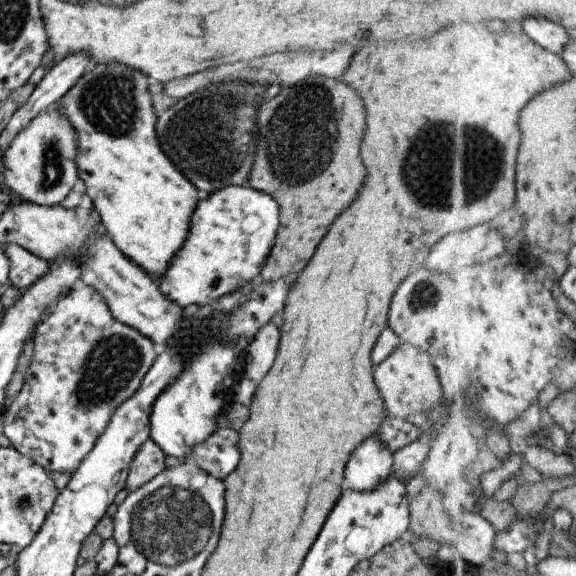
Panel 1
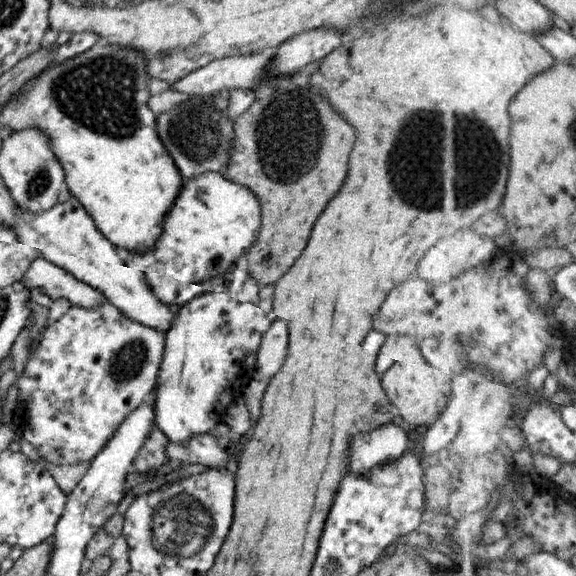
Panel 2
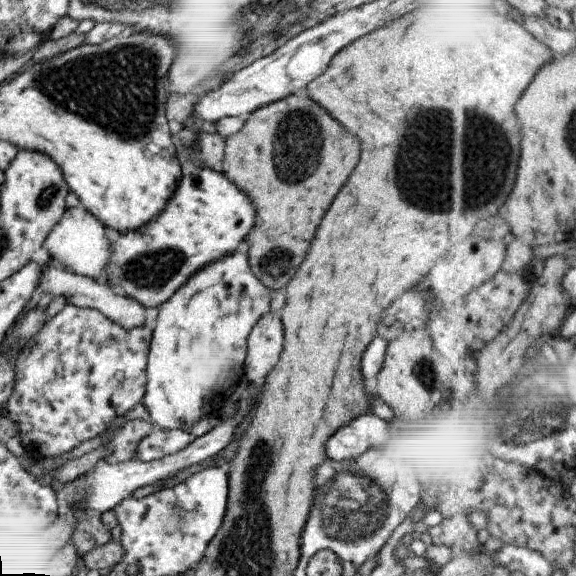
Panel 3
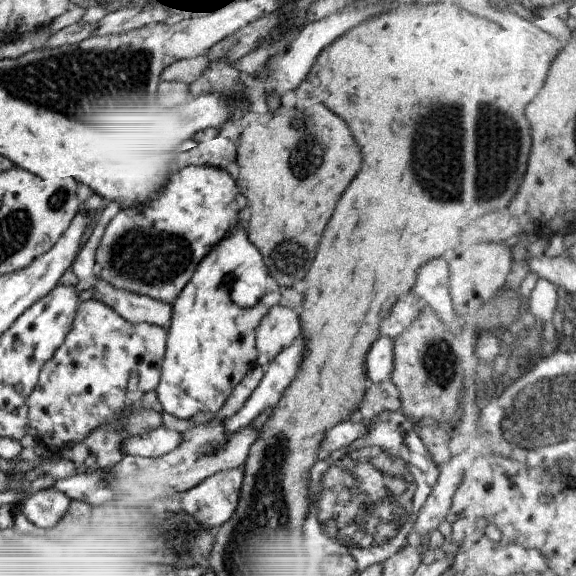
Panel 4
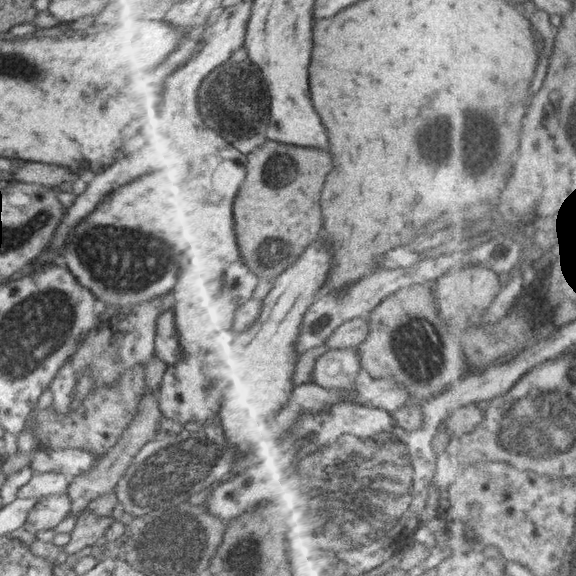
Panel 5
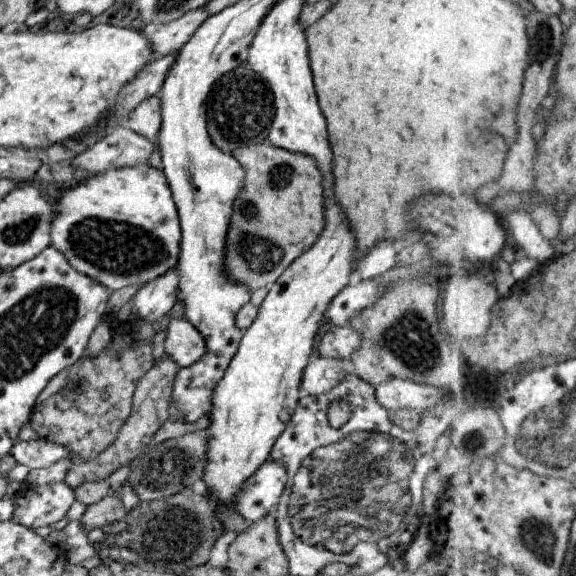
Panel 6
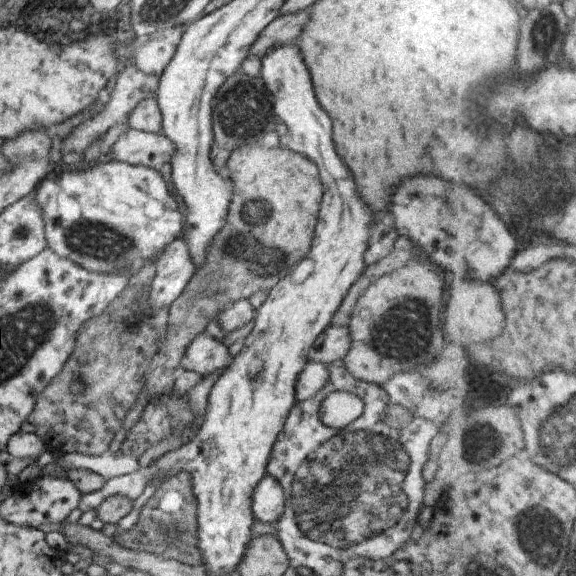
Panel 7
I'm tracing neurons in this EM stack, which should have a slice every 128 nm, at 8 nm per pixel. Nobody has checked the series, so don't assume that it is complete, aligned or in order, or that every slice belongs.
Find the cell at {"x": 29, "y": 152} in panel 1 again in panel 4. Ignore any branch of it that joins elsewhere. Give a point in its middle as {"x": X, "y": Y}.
{"x": 39, "y": 202}

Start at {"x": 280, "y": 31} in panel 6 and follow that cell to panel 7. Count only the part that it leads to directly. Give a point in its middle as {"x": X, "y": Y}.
{"x": 247, "y": 409}

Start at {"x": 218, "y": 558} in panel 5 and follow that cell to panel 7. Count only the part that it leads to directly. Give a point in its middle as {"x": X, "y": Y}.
{"x": 265, "y": 562}

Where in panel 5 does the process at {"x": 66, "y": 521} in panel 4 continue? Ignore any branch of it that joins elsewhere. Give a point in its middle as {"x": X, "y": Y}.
{"x": 102, "y": 479}

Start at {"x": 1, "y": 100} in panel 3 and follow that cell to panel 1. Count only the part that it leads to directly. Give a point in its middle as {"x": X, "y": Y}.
{"x": 145, "y": 203}

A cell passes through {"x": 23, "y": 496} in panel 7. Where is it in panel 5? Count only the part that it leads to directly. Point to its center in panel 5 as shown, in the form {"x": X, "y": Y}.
{"x": 50, "y": 511}

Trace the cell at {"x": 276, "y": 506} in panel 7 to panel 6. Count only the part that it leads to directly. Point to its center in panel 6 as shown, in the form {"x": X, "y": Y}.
{"x": 262, "y": 492}

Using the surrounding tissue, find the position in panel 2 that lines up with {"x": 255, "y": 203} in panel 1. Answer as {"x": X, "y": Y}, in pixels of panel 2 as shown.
{"x": 246, "y": 200}

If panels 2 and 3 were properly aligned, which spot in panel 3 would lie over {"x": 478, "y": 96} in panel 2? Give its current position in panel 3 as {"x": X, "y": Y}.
{"x": 487, "y": 99}

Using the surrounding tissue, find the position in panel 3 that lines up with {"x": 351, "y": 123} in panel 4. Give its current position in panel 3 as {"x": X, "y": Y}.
{"x": 339, "y": 127}

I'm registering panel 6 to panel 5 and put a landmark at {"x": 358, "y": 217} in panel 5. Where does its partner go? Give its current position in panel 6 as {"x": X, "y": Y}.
{"x": 359, "y": 222}

